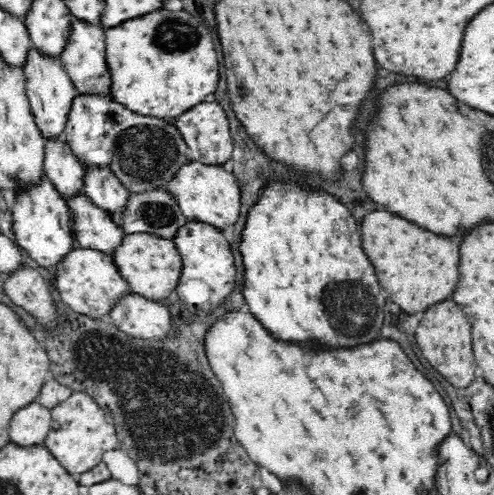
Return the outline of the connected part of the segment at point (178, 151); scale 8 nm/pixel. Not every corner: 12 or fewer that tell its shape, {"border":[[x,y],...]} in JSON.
{"border":[[77,92],[62,138],[83,166],[160,189],[188,158],[172,125]]}

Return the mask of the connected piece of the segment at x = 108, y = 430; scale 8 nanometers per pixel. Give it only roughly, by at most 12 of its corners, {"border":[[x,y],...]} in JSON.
{"border":[[74,392],[51,410],[42,445],[72,475],[116,450],[114,426]]}

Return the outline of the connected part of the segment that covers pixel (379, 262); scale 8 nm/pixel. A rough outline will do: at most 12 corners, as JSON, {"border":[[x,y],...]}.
{"border":[[386,210],[362,224],[384,290],[420,316],[448,298],[458,246]]}

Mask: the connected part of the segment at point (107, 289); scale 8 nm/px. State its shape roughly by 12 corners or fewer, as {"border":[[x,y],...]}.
{"border":[[74,242],[51,268],[63,302],[105,318],[129,291],[113,256]]}

